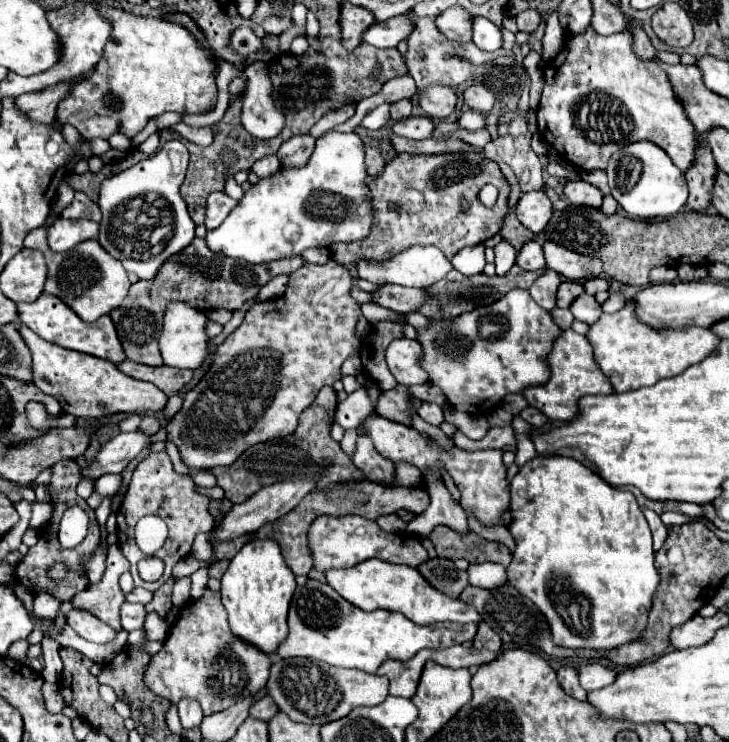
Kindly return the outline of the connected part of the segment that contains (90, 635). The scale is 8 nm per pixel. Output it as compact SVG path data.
M73 608L67 614L67 624L85 640L89 642L97 642L97 644L107 644L113 642L117 638L117 630L113 630L111 626L107 626L105 622L101 622L97 616L93 616L91 612L85 610L77 610Z

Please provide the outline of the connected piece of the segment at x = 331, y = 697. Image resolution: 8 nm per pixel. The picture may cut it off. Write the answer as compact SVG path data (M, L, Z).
M307 658L277 660L271 664L271 676L267 692L275 700L281 712L295 722L305 724L327 724L347 716L357 706L377 706L389 694L389 680L379 674L365 674L353 668L333 668Z

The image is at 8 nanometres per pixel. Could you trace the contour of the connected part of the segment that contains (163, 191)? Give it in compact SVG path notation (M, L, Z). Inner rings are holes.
M169 140L157 154L129 168L129 178L133 178L133 182L101 184L99 208L103 212L103 220L99 242L113 258L121 260L127 272L137 274L141 280L153 280L163 262L189 246L189 242L195 238L195 224L189 218L187 204L179 194L179 186L183 184L187 172L187 162L187 148L179 140ZM141 178L145 178L145 182L141 182ZM149 178L153 178L153 182L149 182ZM159 228L169 228L169 234L151 246L151 236Z

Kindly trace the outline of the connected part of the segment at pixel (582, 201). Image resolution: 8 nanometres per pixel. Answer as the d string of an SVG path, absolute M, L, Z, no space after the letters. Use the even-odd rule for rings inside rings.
M569 180L565 184L563 194L575 206L593 206L593 208L599 208L601 200L603 200L603 194L593 184L587 184L583 180Z

